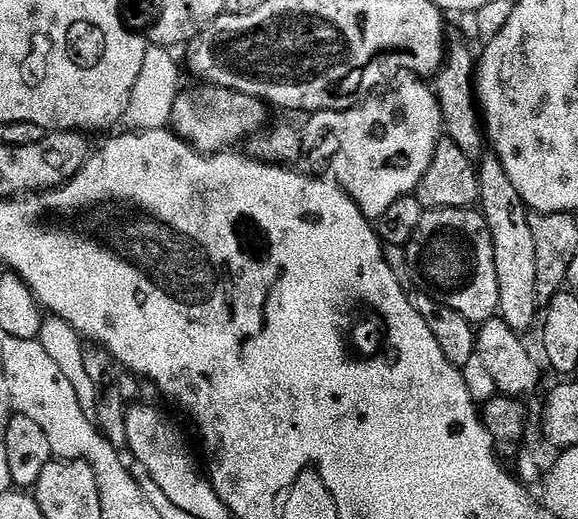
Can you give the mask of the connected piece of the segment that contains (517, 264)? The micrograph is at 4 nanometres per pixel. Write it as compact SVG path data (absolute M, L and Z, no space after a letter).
M494 156L480 159L478 177L480 179L478 206L490 228L494 244L494 264L498 272L498 296L500 297L498 314L511 330L524 332L524 329L538 318L536 249L532 225L528 223L530 211L524 205L522 196L518 196L518 188L510 184L510 176L506 176L506 168L502 168L502 164Z

